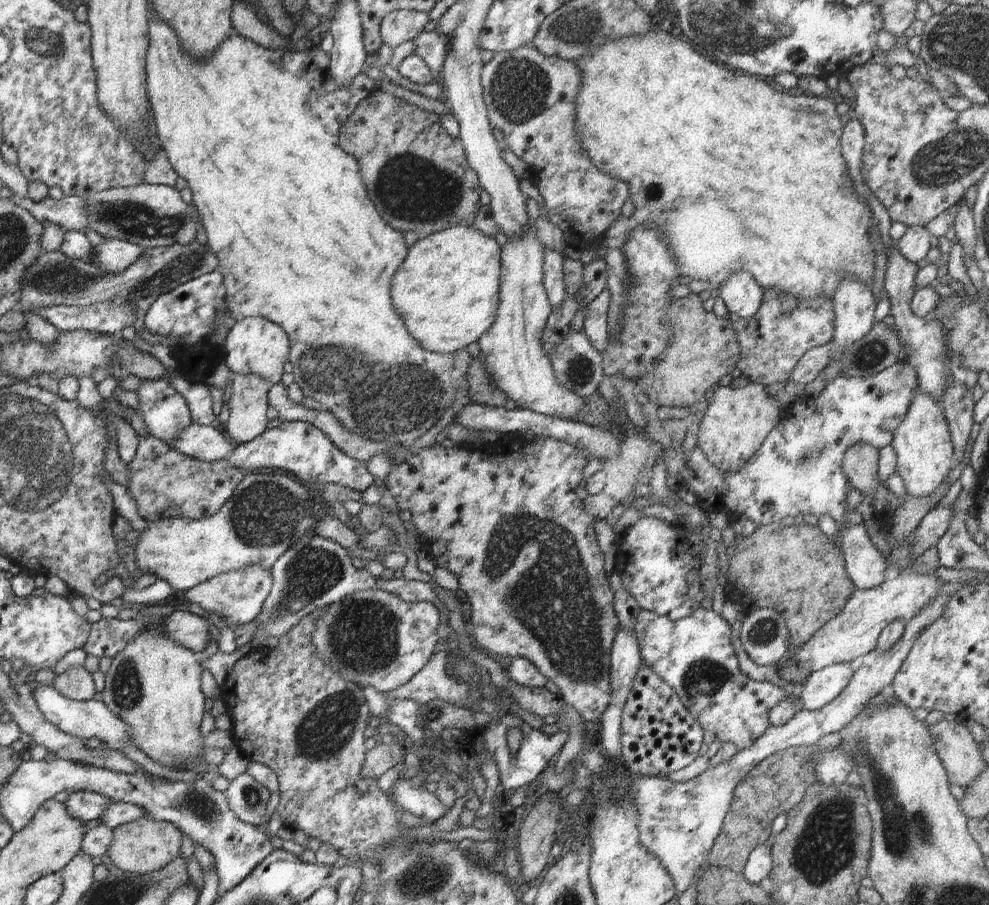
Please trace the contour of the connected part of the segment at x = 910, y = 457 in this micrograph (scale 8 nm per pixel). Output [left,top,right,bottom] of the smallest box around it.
[890,387,956,496]

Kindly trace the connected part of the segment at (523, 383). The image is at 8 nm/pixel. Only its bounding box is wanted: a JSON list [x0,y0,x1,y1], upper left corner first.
[477,223,586,421]

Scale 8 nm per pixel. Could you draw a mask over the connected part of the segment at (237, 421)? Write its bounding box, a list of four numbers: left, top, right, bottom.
[223,374,272,445]

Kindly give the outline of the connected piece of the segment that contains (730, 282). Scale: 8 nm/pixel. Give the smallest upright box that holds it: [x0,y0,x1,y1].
[718,272,765,318]

